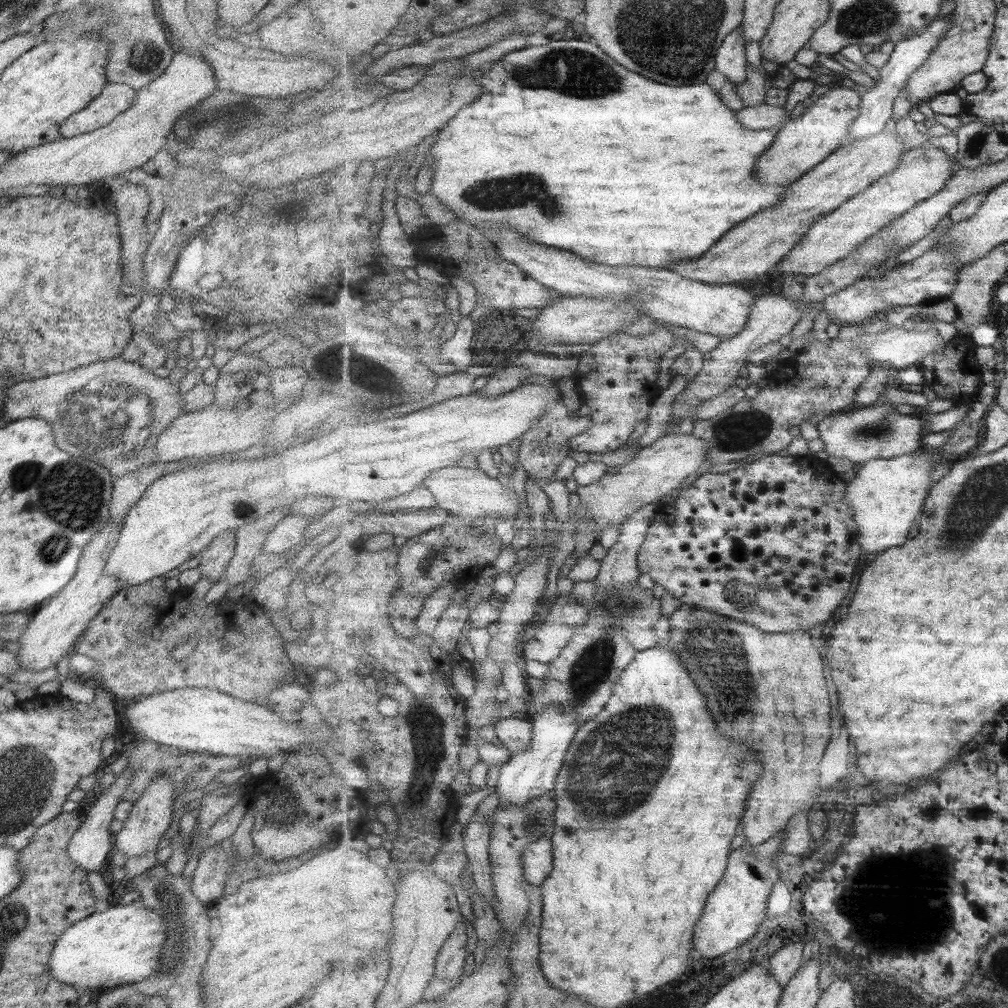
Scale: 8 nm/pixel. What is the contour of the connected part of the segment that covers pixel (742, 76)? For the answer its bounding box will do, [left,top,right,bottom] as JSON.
[717,26,749,84]

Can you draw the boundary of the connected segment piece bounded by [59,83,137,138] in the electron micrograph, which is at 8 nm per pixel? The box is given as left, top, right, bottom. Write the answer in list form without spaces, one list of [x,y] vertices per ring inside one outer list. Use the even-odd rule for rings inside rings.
[[[108,83],[102,93],[93,98],[86,109],[76,112],[59,128],[59,136],[73,138],[98,130],[130,109],[136,101],[137,91],[126,84]]]

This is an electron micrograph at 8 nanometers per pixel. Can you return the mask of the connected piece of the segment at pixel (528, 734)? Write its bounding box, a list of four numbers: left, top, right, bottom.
[495,717,534,754]

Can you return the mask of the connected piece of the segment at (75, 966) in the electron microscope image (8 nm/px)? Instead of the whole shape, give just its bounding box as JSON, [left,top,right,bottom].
[49,902,167,990]

